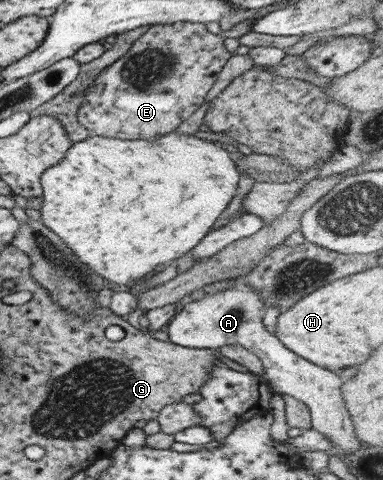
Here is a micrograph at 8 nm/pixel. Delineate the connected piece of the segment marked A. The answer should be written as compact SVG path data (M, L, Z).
M236 282L234 286L226 288L222 292L215 294L206 293L204 298L187 303L180 310L180 314L176 314L174 318L168 320L170 321L170 324L168 324L168 336L171 343L185 348L215 350L228 345L240 345L248 349L260 358L260 362L262 362L262 366L264 367L263 379L267 381L271 390L280 395L288 394L292 398L304 402L312 414L311 428L326 437L334 445L334 449L338 449L338 453L342 455L352 454L363 448L365 445L359 440L356 440L356 436L354 436L354 426L350 422L351 416L346 408L343 394L340 394L340 384L342 384L340 378L336 376L334 371L318 367L306 360L306 358L302 358L295 352L284 347L282 342L275 335L270 334L262 323L265 312L266 308L264 302L262 302L262 298L260 298L260 293L248 283Z

